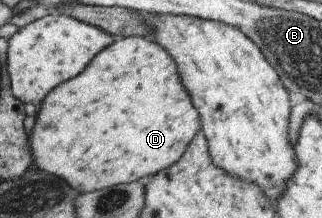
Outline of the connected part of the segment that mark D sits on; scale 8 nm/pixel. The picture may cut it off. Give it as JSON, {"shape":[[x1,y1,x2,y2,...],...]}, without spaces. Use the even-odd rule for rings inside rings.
{"shape":[[130,36,126,39,120,39,118,43,110,45,106,51,102,51,102,55,98,55,98,59,94,59,94,63,90,63,90,67,78,77,78,79,70,79,70,83,62,83,62,87,58,87,58,91,52,91,50,97,46,99,46,103,42,105,42,111,40,111,40,117,38,117,38,123,32,127,30,132,29,142,32,143,32,149,34,149,34,166,36,166,40,171,44,173,49,173,50,175,55,175,64,179,70,187,74,187,74,191,82,189,81,194,90,193,93,191,98,191,98,189,116,187,118,183,126,181,140,181,140,179,148,177,153,177,161,171,168,170,177,161,180,161,185,155,186,150,189,149,190,143,194,141,198,133,202,130,202,120,201,115,198,113,198,109,194,107,192,103,192,97,188,93,188,89,184,87,184,81,182,81,182,75,180,75,180,69,178,69,178,63,174,61,174,57,170,55,169,51,166,51,162,44,154,43,154,40,150,38,145,38,142,36],[78,109,96,109,96,119,94,119,94,129,78,129,80,123,84,121,80,111]]}

